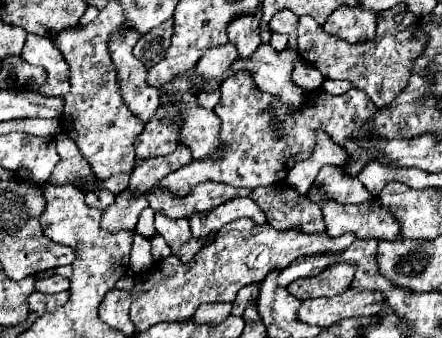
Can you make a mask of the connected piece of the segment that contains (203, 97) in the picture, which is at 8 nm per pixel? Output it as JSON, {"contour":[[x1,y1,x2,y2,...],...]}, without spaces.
{"contour":[[212,91,212,93,198,93,196,95,198,97,198,103,202,105,202,107,206,107,206,109,214,109,216,107,216,103,220,101,220,93,218,91]]}

